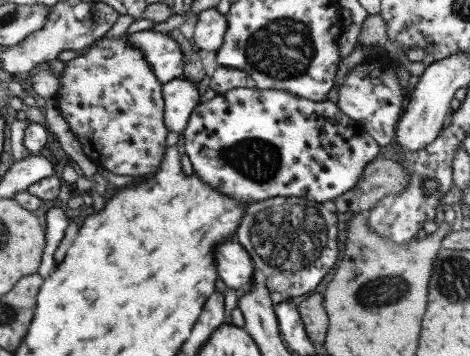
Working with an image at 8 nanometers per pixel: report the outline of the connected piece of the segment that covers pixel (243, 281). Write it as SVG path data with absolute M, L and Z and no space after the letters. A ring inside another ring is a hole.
M225 240L216 245L214 261L218 277L226 287L235 289L237 293L243 293L250 286L252 278L256 277L253 261L239 242Z

